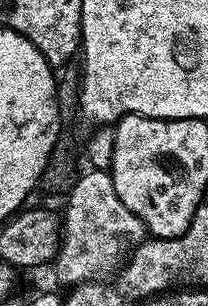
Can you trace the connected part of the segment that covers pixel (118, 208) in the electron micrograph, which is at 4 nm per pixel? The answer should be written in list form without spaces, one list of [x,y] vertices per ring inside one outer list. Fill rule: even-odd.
[[[94,168],[88,171],[74,184],[69,194],[67,210],[63,212],[59,251],[53,262],[58,280],[68,287],[87,282],[110,281],[113,274],[120,273],[127,257],[147,238],[144,222],[134,216],[133,212],[129,212],[129,208],[122,203],[113,185],[110,171]]]

